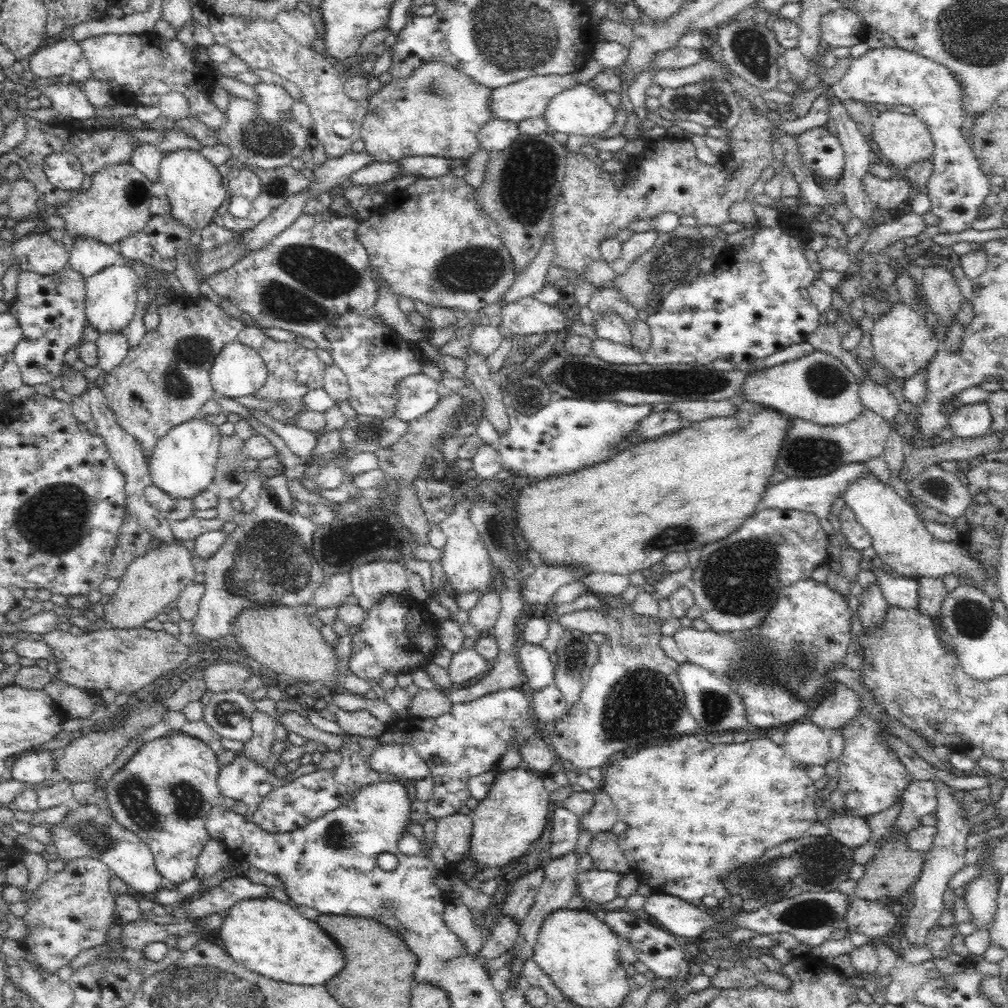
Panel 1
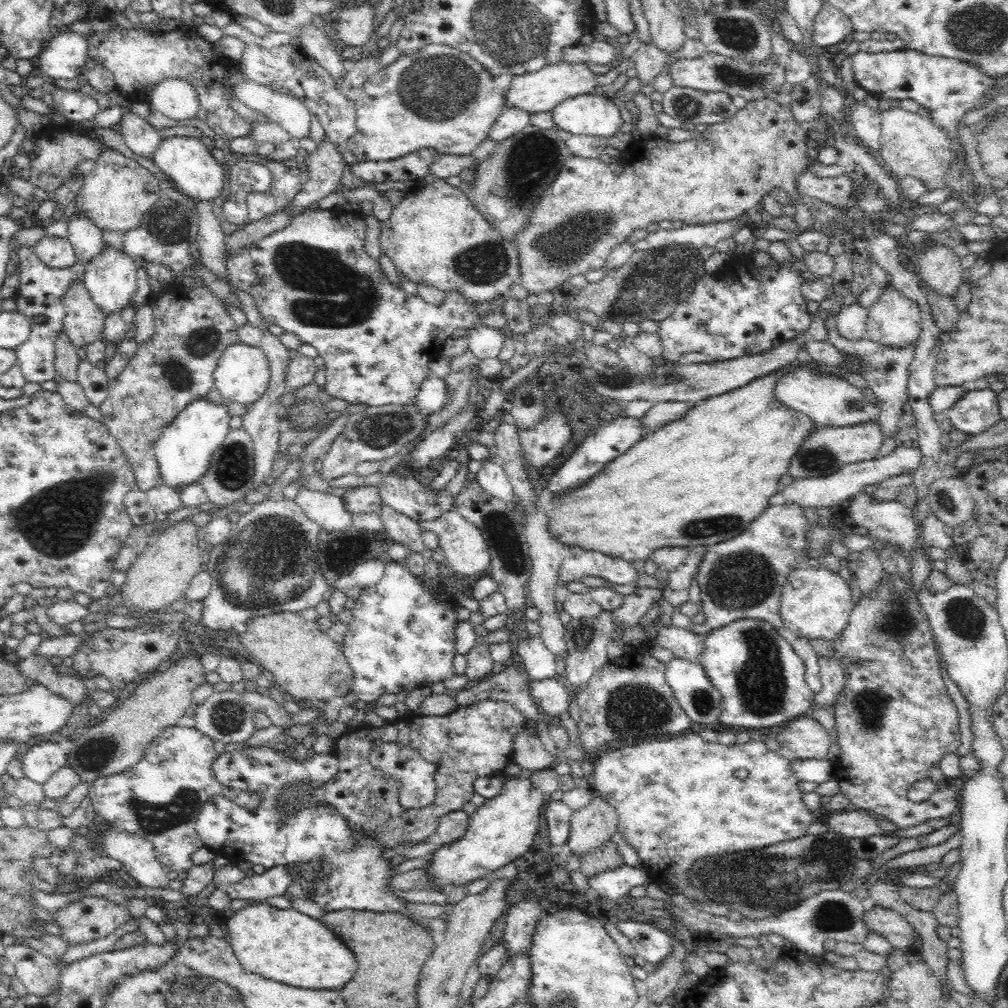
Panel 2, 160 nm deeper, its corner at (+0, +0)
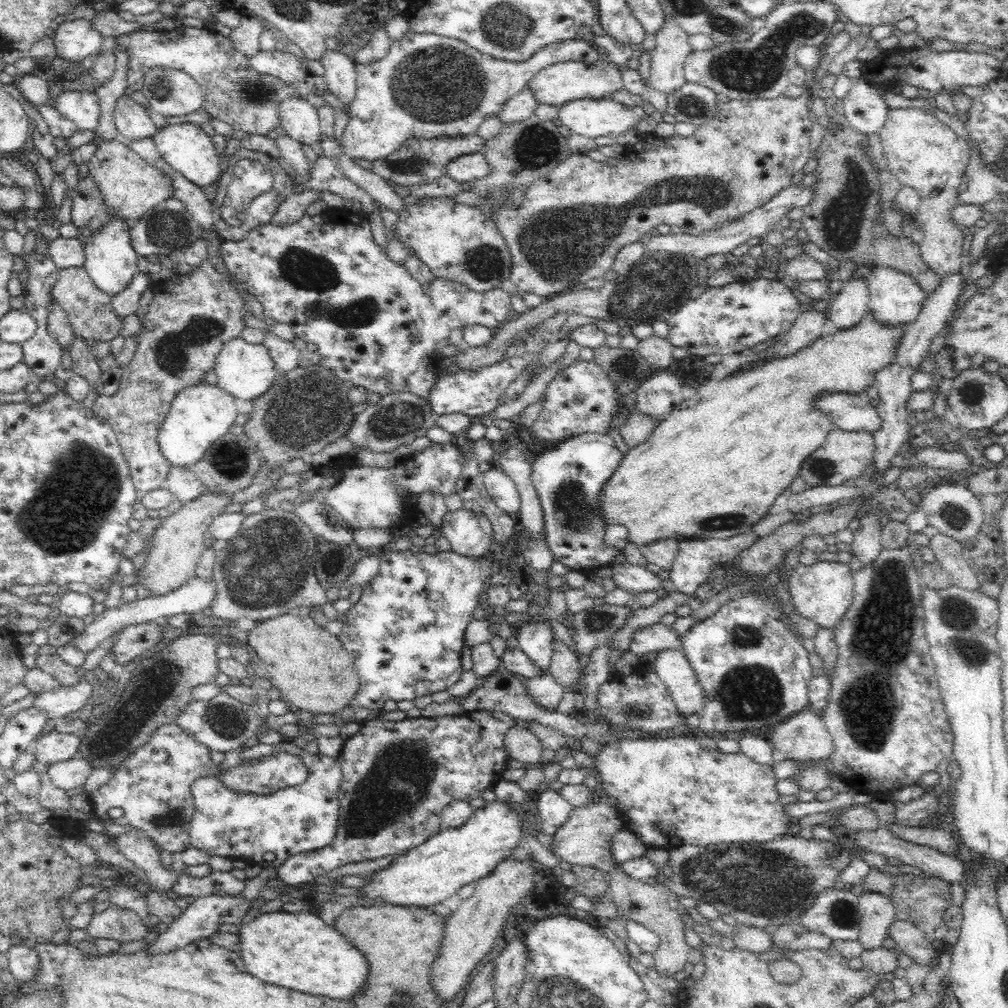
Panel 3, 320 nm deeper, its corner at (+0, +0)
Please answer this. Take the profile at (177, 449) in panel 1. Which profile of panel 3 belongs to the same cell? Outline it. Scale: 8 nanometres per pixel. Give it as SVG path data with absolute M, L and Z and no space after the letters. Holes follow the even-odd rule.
M203 381L201 384L181 389L159 428L157 441L161 453L171 466L192 468L202 459L210 444L227 433L237 414L234 397L224 392L218 384L210 385Z

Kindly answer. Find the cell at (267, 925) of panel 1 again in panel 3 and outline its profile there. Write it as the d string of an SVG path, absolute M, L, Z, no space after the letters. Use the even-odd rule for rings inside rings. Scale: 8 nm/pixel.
M273 911L263 913L250 923L244 919L239 924L239 937L242 943L241 959L245 969L257 979L288 990L303 992L314 996L326 996L332 1000L346 1000L354 1002L353 998L363 991L364 982L368 978L368 962L364 954L354 948L343 934L336 928L324 923L318 915L300 911L289 913Z

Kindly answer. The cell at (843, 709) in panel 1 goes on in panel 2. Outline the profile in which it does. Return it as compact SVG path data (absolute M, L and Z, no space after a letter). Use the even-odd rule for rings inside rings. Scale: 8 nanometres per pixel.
M817 656L818 672L823 684L822 690L813 698L815 706L832 709L834 700L844 688L844 673L842 666L836 662L834 656Z

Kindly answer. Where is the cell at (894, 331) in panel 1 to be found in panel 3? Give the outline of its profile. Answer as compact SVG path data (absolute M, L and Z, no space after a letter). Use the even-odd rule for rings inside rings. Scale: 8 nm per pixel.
M888 266L873 267L864 271L869 288L869 310L876 321L882 325L904 325L908 327L918 317L927 294L920 288L912 276L900 272L898 268Z

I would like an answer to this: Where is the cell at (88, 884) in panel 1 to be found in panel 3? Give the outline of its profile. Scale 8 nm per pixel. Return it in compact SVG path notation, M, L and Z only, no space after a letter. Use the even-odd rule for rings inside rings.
M111 905L93 916L86 932L95 939L112 939L121 944L144 940L148 928L134 911Z

